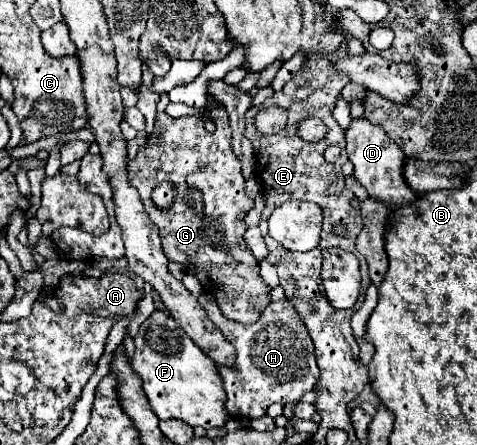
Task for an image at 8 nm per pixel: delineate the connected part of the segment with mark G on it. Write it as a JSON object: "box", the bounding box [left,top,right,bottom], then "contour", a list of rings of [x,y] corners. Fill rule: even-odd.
{"box":[127,108,271,324],"contour":[[[211,108],[209,114],[215,126],[213,132],[209,132],[205,128],[205,122],[195,116],[171,118],[167,114],[157,114],[153,136],[147,138],[147,146],[139,150],[137,158],[127,164],[127,174],[129,174],[131,186],[137,188],[143,206],[149,206],[151,192],[157,184],[173,182],[177,190],[173,210],[167,212],[165,216],[149,216],[159,228],[163,252],[167,260],[183,264],[189,274],[197,276],[203,286],[203,292],[215,296],[221,308],[221,314],[225,318],[241,322],[241,324],[251,324],[251,322],[257,322],[259,314],[271,304],[271,298],[269,298],[271,288],[261,280],[259,262],[255,260],[253,252],[247,248],[243,240],[243,234],[247,230],[245,214],[253,208],[253,200],[245,194],[245,178],[241,174],[241,162],[231,150],[229,116],[225,108]]]}

